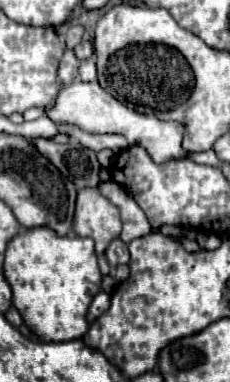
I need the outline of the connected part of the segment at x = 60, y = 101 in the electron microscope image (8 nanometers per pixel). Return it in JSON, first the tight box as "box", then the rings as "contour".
{"box":[48,79,186,163],"contour":[[[76,79],[70,85],[64,85],[56,97],[54,107],[48,111],[48,117],[56,125],[62,125],[62,123],[76,125],[78,129],[82,129],[86,133],[118,133],[118,135],[124,135],[130,145],[134,145],[134,143],[142,145],[156,163],[186,157],[186,151],[182,149],[182,131],[184,131],[182,125],[178,125],[174,121],[160,121],[154,115],[140,115],[140,113],[128,109],[118,99],[114,99],[110,93],[106,93],[98,85],[98,81],[84,83],[84,81]]]}

